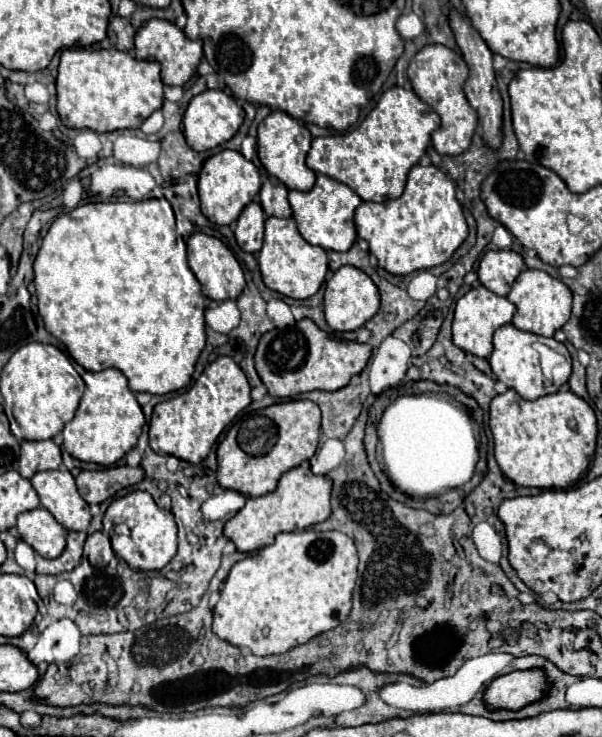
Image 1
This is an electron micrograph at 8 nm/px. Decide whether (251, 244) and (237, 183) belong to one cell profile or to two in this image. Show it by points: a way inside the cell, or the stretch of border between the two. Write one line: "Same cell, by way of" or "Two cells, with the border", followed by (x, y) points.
Two cells, with the border (233, 227), (233, 225), (235, 225), (235, 223), (237, 222), (239, 215), (243, 212), (243, 209), (249, 203), (252, 203), (254, 200), (257, 199)

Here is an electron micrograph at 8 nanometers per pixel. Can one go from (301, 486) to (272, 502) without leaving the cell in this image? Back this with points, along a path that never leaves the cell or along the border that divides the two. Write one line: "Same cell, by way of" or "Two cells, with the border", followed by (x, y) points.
Same cell, by way of (276, 507)

